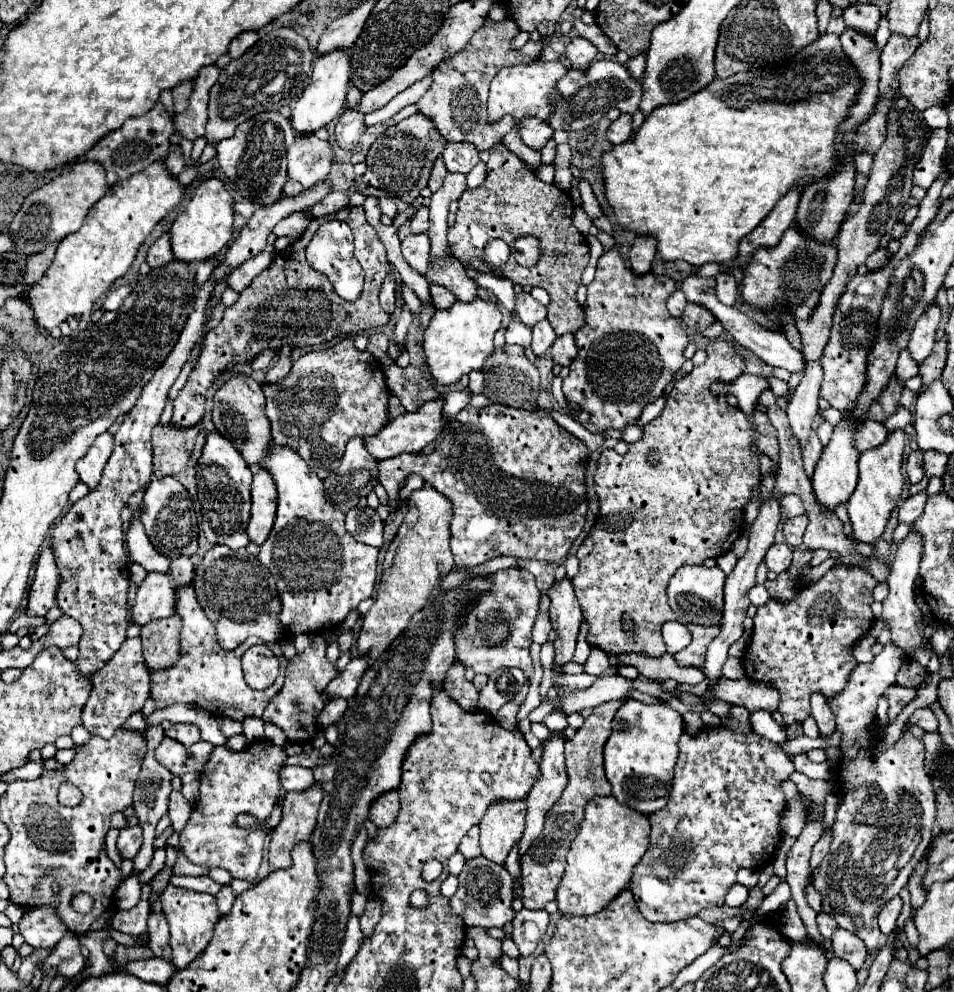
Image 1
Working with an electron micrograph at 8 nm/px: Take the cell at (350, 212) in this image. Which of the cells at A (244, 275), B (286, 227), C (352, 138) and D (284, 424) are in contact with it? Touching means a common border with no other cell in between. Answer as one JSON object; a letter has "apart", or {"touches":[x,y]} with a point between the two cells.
{"A":{"touches":[257,274]},"B":{"touches":[305,229]},"C":"apart","D":{"touches":[341,337]}}

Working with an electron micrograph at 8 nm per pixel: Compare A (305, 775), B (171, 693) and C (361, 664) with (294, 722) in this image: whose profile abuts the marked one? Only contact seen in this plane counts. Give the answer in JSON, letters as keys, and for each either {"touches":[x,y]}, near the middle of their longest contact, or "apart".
{"A":"apart","B":{"touches":[279,688]},"C":{"touches":[326,687]}}

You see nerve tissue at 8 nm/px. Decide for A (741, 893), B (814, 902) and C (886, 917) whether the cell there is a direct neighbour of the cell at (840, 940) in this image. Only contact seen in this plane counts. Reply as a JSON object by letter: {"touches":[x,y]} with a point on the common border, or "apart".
{"A":"apart","B":"apart","C":"apart"}

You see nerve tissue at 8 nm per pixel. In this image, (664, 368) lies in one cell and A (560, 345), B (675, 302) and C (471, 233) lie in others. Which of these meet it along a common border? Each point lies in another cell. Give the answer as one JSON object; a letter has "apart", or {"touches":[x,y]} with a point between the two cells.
{"A":{"touches":[576,349]},"B":{"touches":[669,310]},"C":{"touches":[584,319]}}

